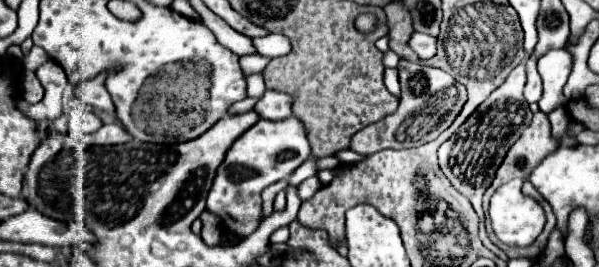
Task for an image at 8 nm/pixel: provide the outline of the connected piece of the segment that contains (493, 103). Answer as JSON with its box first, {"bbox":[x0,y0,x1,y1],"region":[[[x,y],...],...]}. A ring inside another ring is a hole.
{"bbox":[438,64,530,222],"region":[[[518,64],[508,74],[504,84],[498,86],[476,108],[476,112],[470,114],[470,118],[458,128],[458,132],[454,136],[450,136],[438,150],[438,164],[440,164],[442,172],[452,182],[452,186],[472,202],[476,214],[480,216],[480,222],[484,218],[482,196],[484,196],[486,188],[492,184],[494,172],[500,166],[500,162],[504,160],[510,144],[514,144],[514,140],[518,138],[518,134],[524,126],[524,120],[526,118],[530,120],[530,108],[522,96],[524,82],[526,82],[526,70],[524,70],[524,64]]]}

